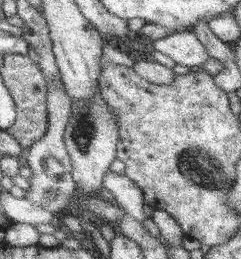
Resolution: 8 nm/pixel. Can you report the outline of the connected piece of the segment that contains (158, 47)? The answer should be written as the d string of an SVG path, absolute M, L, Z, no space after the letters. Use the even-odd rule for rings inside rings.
M183 29L174 35L153 43L154 50L168 56L175 64L189 67L202 67L210 61L210 53L201 44L193 31Z

